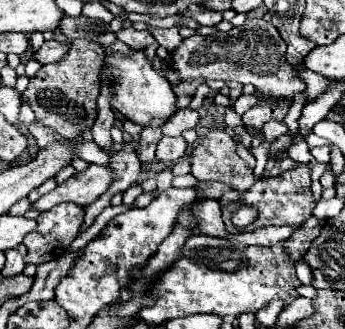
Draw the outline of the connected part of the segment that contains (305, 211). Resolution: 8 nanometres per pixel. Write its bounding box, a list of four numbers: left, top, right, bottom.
[220,164,316,234]

